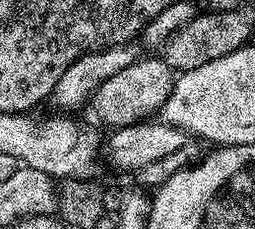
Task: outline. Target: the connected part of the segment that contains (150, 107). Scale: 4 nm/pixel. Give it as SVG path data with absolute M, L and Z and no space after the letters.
M137 58L136 62L118 69L114 77L106 77L92 94L90 108L108 126L108 129L125 127L151 120L170 97L174 82L174 72L164 64L163 58Z

